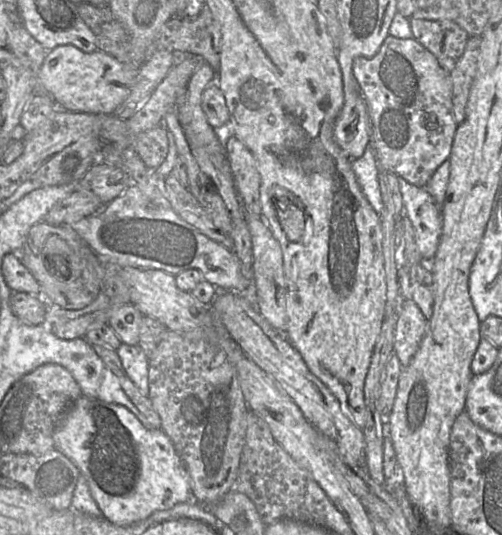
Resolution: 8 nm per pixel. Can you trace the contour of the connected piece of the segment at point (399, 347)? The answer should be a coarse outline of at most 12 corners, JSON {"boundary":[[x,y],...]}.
{"boundary":[[405,300],[399,311],[394,355],[403,368],[417,352],[428,320]]}

